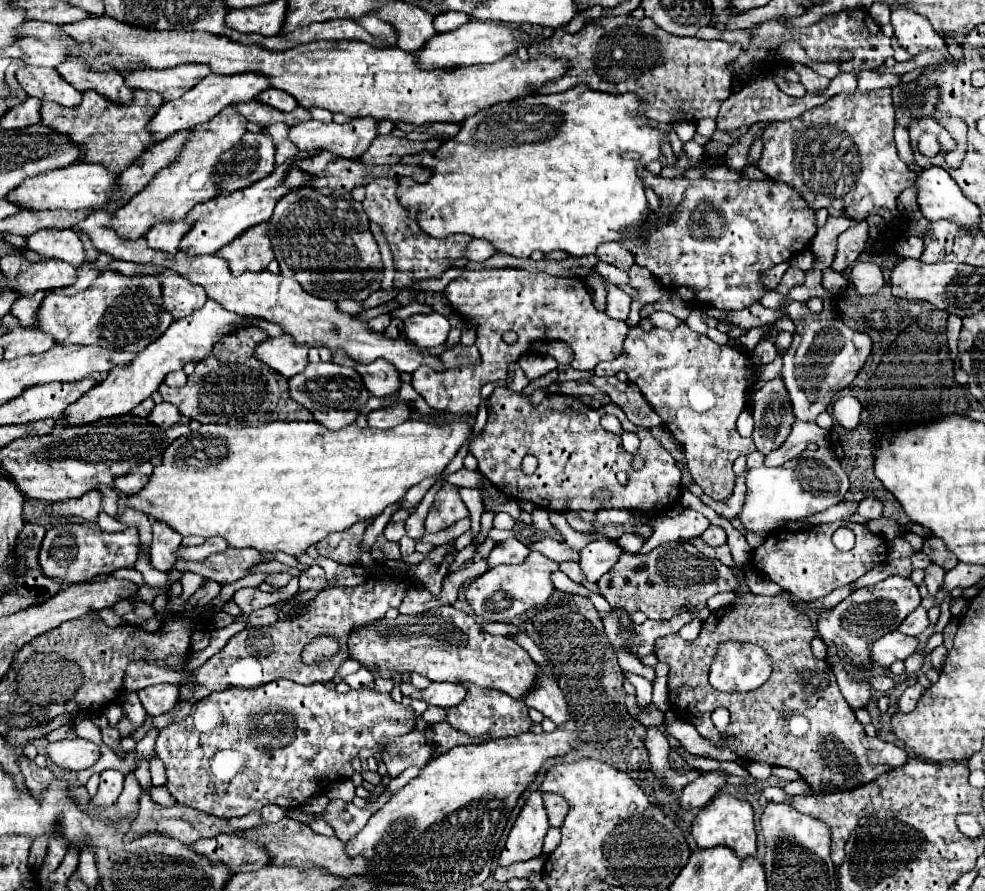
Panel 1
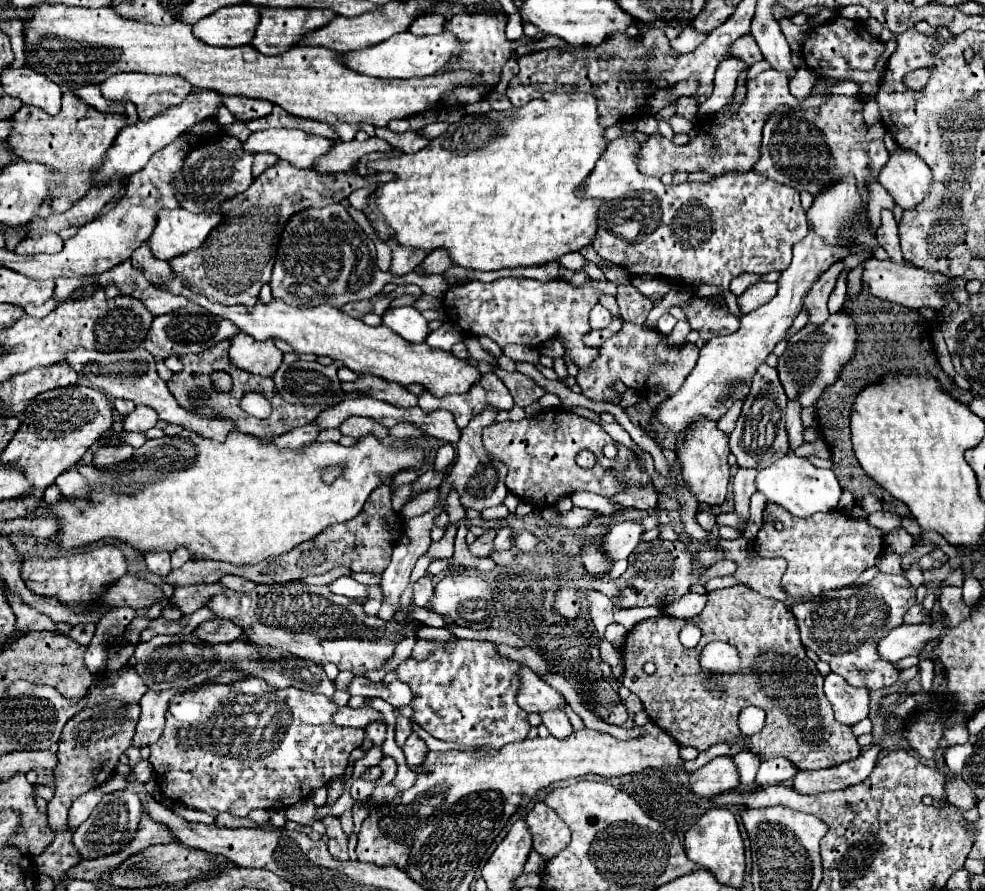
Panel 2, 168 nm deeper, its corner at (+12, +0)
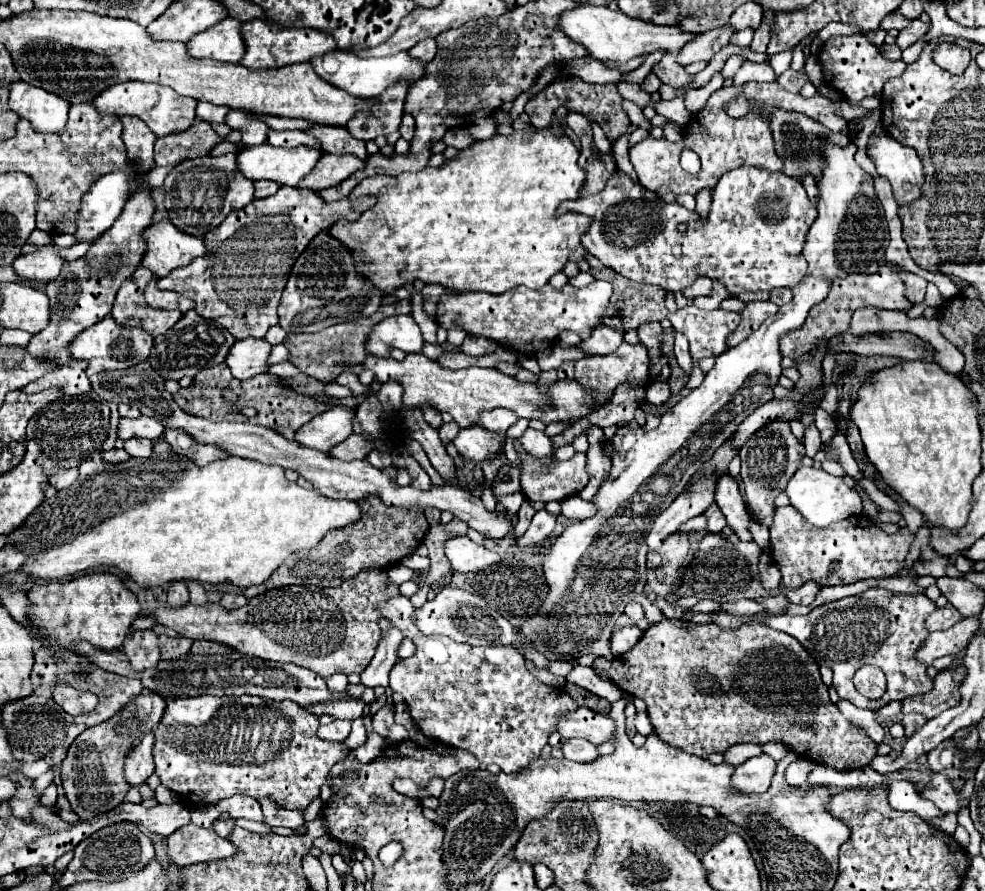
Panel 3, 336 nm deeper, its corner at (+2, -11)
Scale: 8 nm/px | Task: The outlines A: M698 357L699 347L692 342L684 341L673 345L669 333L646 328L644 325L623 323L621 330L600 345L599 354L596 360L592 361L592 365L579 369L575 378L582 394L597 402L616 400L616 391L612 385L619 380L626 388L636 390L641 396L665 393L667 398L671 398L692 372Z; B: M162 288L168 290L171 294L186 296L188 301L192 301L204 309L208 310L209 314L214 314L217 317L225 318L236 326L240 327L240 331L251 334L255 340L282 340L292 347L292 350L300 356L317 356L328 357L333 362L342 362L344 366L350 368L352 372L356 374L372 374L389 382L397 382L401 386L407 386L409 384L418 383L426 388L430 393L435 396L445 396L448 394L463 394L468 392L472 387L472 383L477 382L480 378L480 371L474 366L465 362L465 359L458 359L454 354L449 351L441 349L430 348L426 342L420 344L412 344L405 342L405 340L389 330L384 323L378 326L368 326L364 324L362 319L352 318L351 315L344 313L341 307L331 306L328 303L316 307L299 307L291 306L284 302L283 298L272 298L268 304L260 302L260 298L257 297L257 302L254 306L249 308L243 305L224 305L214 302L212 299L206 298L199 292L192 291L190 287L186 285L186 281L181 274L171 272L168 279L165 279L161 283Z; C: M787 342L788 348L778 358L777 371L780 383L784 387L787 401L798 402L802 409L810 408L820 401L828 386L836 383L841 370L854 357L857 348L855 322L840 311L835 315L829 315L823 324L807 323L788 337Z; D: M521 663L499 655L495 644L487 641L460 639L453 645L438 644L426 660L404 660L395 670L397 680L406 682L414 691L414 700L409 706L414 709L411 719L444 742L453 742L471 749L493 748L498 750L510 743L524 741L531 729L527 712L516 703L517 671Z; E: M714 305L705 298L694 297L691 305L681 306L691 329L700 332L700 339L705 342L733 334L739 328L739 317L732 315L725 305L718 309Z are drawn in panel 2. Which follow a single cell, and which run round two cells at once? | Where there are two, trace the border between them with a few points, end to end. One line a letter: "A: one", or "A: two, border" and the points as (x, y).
A: one
B: one
C: one
D: one
E: one

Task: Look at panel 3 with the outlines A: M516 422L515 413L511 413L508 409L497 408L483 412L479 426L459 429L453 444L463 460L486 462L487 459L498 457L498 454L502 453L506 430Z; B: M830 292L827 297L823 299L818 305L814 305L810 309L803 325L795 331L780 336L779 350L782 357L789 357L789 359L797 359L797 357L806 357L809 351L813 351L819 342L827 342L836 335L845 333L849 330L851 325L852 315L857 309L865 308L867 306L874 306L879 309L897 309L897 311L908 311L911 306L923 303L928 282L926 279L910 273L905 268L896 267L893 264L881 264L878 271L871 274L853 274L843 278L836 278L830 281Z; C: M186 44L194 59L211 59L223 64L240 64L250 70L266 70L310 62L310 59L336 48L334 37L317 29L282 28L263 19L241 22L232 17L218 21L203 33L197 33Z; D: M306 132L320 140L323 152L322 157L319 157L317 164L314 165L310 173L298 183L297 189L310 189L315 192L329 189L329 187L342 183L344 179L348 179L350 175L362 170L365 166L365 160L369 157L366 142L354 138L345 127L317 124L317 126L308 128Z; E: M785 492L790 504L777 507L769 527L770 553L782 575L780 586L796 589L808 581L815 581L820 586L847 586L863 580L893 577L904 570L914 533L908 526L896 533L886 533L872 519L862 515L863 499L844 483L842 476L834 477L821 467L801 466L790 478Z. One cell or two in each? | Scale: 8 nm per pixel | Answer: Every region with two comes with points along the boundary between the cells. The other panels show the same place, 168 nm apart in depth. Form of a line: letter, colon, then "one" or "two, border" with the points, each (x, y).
A: two, border (479, 426), (481, 425), (493, 432), (504, 434)
B: two, border (889, 264), (902, 281), (904, 296), (911, 305)
C: two, border (243, 22), (240, 25), (239, 33), (245, 51), (238, 63)
D: two, border (323, 152), (347, 153), (364, 160)
E: two, border (790, 504), (812, 524), (820, 527), (849, 516), (861, 514)

